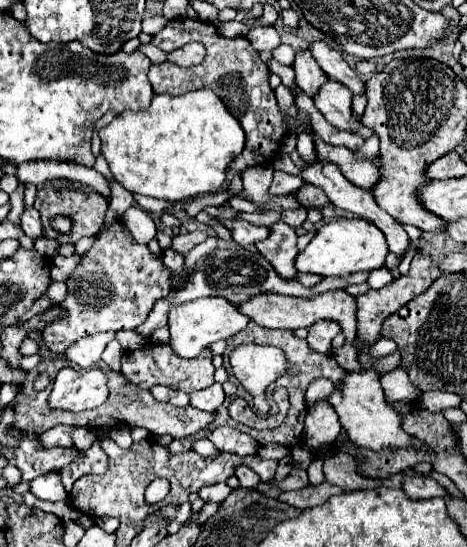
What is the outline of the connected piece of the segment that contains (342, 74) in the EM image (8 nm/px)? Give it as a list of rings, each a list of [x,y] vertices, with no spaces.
[[[324,40],[312,42],[310,44],[310,52],[314,56],[314,60],[318,62],[318,66],[326,72],[326,76],[330,80],[342,82],[344,86],[348,86],[354,94],[362,94],[364,92],[364,82],[360,80],[360,76],[346,64],[346,60],[342,58],[342,52],[328,46]]]

